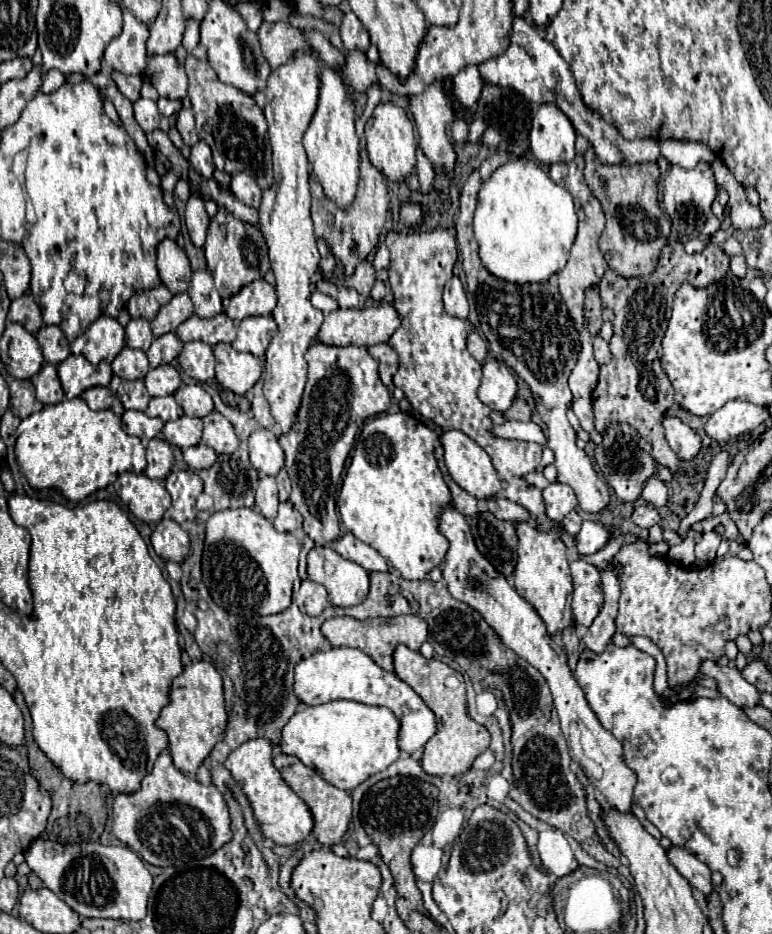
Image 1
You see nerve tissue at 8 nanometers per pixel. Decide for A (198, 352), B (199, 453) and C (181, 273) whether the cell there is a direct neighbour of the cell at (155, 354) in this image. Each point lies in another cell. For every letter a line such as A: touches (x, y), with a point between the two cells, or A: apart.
A: touches (179, 352)
B: apart
C: apart

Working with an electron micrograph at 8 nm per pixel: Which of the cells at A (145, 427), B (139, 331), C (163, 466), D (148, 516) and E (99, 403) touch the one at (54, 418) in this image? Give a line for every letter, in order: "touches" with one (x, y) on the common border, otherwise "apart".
A: touches (130, 433)
B: apart
C: touches (145, 457)
D: touches (127, 471)
E: touches (100, 409)

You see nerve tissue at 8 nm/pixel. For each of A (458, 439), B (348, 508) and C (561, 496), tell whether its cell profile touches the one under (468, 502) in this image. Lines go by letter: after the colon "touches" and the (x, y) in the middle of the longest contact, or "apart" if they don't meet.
A: touches (452, 477)
B: touches (441, 474)
C: apart

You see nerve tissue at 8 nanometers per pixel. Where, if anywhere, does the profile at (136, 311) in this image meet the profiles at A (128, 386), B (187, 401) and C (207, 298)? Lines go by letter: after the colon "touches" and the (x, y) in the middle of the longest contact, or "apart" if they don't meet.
A: apart
B: apart
C: apart

